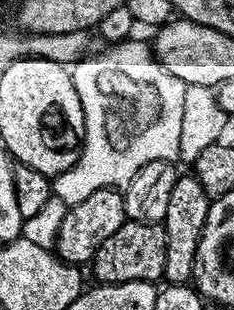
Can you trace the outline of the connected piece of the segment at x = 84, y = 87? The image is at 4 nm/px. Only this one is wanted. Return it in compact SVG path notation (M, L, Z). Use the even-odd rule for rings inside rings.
M138 37L103 50L107 51L92 59L83 57L70 68L71 80L77 89L77 97L81 97L81 109L85 113L85 137L79 160L53 179L54 198L68 205L85 201L85 197L89 197L89 193L97 193L97 189L122 188L137 173L137 169L141 169L141 165L149 165L149 161L175 161L180 158L178 146L187 84L166 71L155 58L152 48L148 44L146 47Z

